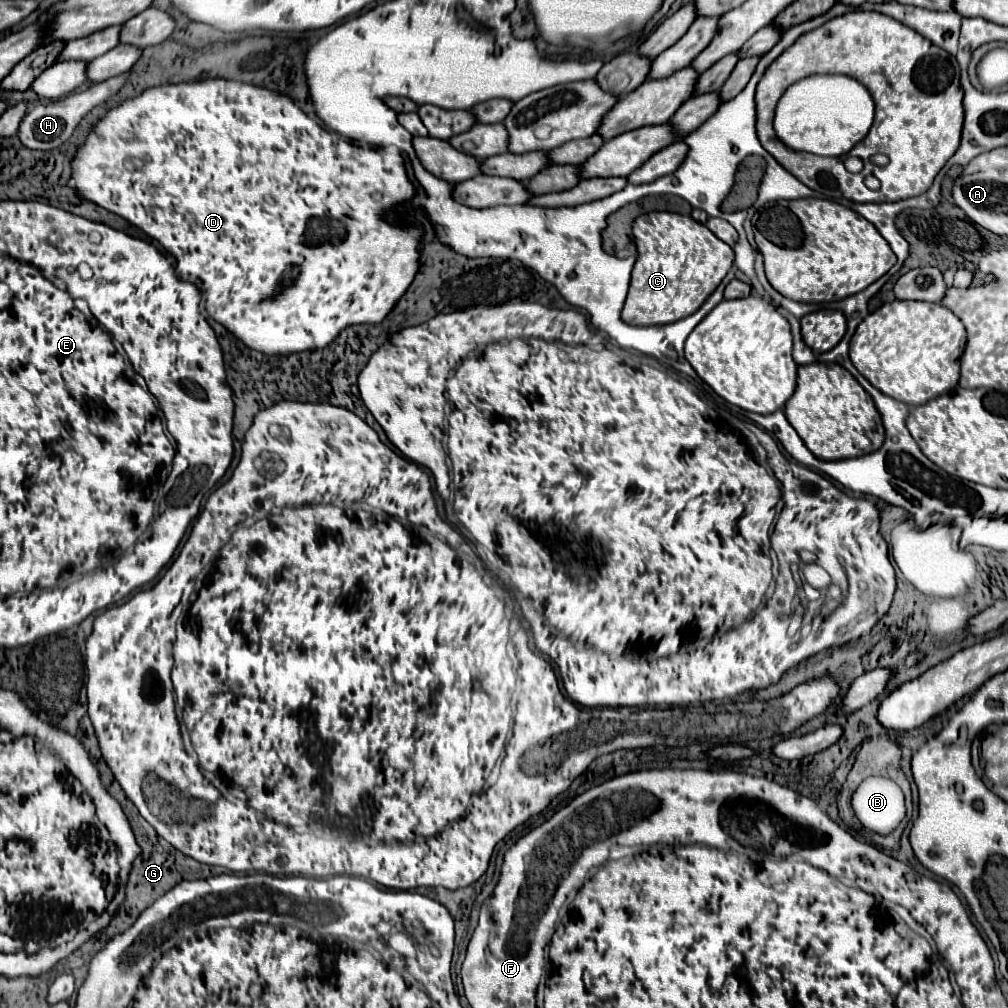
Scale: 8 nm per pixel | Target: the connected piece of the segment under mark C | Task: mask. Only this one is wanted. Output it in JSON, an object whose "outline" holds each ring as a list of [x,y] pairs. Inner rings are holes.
{"outline":[[[649,212],[639,216],[633,222],[633,236],[637,244],[637,262],[631,274],[629,294],[623,306],[621,318],[627,324],[669,324],[673,320],[681,320],[699,310],[705,298],[719,286],[725,278],[729,268],[733,266],[733,248],[719,238],[705,226],[695,222],[691,216],[675,214],[675,212]]]}

